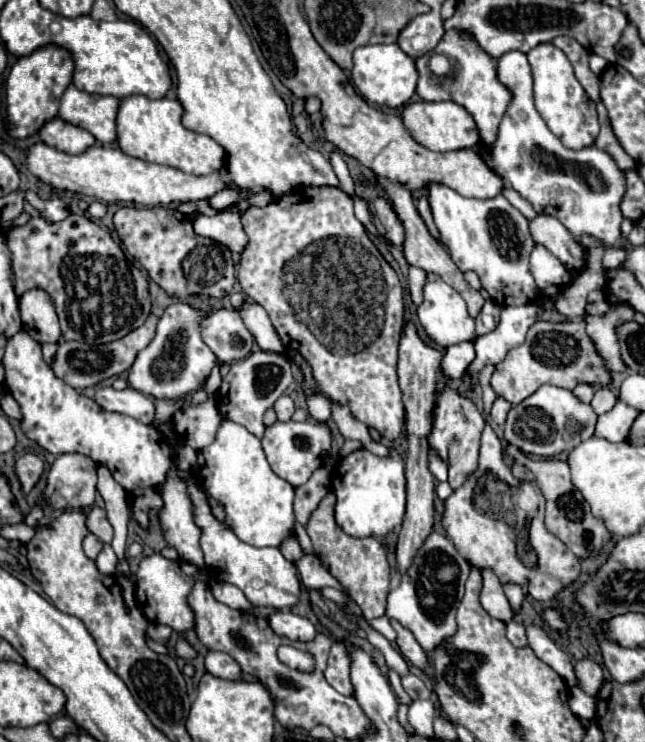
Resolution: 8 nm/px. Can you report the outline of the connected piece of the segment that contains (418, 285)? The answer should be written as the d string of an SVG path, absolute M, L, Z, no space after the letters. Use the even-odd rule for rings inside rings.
M411 266L407 280L409 280L409 292L411 292L413 302L415 304L421 304L421 300L423 300L423 286L427 282L427 272L421 270L421 268Z

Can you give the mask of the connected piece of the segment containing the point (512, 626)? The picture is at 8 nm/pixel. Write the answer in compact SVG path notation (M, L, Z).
M509 622L509 624L507 624L507 640L509 640L513 646L517 646L517 648L525 646L525 644L527 644L525 626L521 626L521 624L517 624L517 622Z

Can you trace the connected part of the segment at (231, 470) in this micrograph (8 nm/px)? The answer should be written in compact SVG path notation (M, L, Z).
M223 420L215 442L197 452L195 474L203 488L223 504L227 526L243 542L251 546L281 546L293 534L295 488L271 470L261 440L245 426Z

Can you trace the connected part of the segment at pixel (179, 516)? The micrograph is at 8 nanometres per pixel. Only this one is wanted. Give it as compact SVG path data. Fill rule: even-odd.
M175 462L169 468L169 478L165 478L165 482L157 488L157 494L163 500L163 506L157 512L157 518L159 518L159 524L161 524L161 530L163 530L165 542L179 552L179 558L181 560L187 560L187 562L191 562L191 564L195 564L199 568L205 568L203 566L203 552L201 552L201 546L199 546L201 528L195 524L195 518L193 518L193 502L191 502L191 496L187 492L185 480L179 478L179 468L175 466Z

